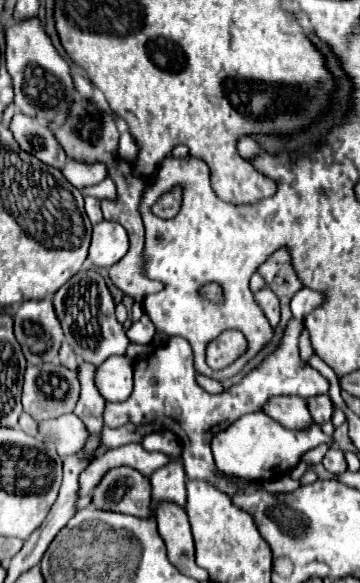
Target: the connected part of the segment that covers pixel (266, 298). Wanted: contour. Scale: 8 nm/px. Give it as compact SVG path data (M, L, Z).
M266 286L266 288L262 288L262 290L258 290L258 292L254 294L254 300L256 300L258 306L262 308L262 312L264 312L264 316L268 318L270 326L276 328L276 324L278 324L278 320L280 320L280 306L278 306L276 294Z

